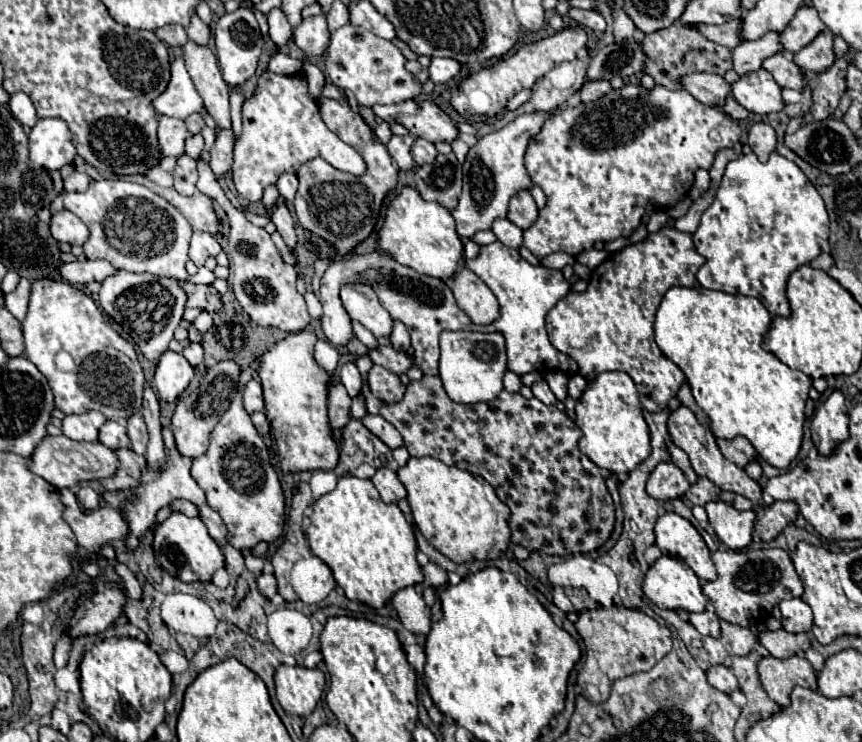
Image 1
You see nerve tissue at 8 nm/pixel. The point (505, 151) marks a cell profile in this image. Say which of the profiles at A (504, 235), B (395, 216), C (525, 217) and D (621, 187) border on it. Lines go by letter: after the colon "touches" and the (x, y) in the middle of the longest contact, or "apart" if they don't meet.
A: touches (497, 220)
B: touches (455, 226)
C: touches (511, 198)
D: touches (526, 149)

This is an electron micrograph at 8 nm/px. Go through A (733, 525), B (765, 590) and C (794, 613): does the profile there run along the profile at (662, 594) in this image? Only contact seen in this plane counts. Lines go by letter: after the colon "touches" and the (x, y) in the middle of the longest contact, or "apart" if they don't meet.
A: apart
B: touches (704, 595)
C: apart

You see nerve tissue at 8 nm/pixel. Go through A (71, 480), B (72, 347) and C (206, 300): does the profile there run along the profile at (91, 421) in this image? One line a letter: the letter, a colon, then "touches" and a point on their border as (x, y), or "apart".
A: touches (70, 437)
B: touches (88, 411)
C: apart

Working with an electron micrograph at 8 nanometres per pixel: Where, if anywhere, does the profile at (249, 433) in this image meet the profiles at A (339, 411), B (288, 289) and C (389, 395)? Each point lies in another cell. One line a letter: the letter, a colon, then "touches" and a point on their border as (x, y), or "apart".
A: apart
B: apart
C: apart

